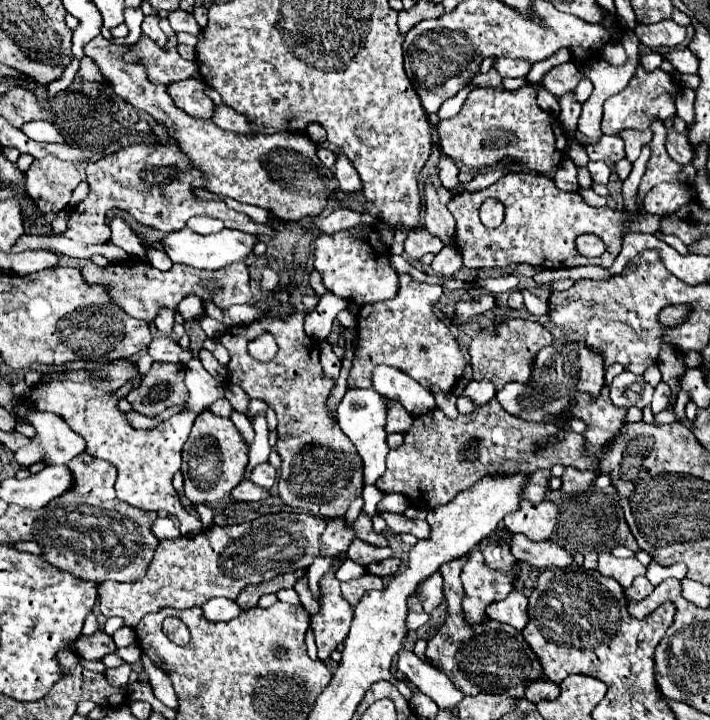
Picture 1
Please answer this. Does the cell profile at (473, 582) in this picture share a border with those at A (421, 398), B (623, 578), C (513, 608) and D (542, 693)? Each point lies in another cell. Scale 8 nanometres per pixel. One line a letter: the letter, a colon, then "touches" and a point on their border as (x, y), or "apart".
A: apart
B: apart
C: touches (496, 601)
D: apart

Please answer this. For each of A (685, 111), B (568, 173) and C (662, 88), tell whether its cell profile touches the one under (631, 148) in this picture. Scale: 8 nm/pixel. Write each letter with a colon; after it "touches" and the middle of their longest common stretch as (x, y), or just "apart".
A: apart
B: apart
C: touches (632, 129)

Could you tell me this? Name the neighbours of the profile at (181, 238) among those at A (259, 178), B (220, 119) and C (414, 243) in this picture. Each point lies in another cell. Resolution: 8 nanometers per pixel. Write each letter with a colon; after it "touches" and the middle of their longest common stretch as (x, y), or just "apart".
A: apart
B: apart
C: apart

